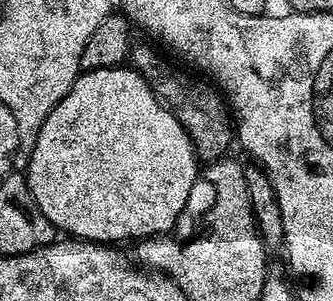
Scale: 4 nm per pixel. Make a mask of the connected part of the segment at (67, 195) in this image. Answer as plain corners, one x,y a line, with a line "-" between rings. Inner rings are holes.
121,66
89,72
81,71
74,86
70,86
66,98
62,98
62,102
58,102
58,106
50,110
46,122
42,122
40,133
34,142
32,157
28,163
26,179
34,202
38,202
38,210
42,210
42,214
46,214
48,221
61,233
77,240
94,240
97,244
115,245
120,242
116,240
139,242
145,238
171,233
176,219
183,214
184,207
187,206
188,199
192,196
192,187
196,184
196,164
198,165
198,157
182,122
178,122
175,114
156,97
154,90
141,72
131,66

